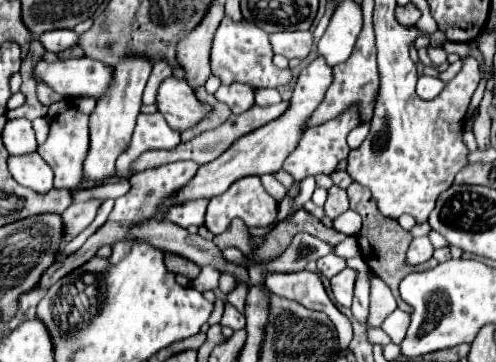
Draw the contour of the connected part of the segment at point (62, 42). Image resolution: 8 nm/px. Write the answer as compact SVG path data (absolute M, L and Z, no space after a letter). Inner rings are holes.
M58 29L58 31L46 31L40 35L40 41L44 43L44 47L48 51L64 51L68 47L74 47L78 45L78 35L70 29Z

